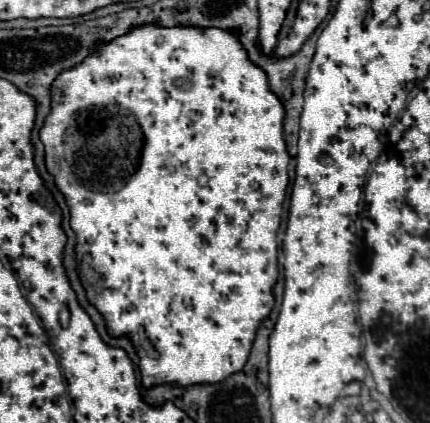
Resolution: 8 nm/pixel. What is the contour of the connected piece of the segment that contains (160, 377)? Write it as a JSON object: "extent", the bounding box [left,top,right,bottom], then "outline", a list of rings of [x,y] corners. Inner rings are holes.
{"extent":[42,23,288,389],"outline":[[[146,23],[146,25],[136,25],[132,27],[128,33],[120,35],[120,37],[114,37],[112,41],[96,41],[92,45],[92,51],[88,53],[88,57],[74,65],[72,69],[64,69],[62,73],[58,73],[58,77],[54,79],[52,83],[52,103],[50,103],[50,115],[47,116],[44,126],[42,127],[42,143],[44,143],[44,149],[46,149],[46,167],[48,167],[48,173],[54,175],[54,185],[56,189],[64,195],[66,199],[66,205],[70,209],[70,227],[74,229],[76,233],[76,259],[82,261],[86,259],[88,265],[92,265],[98,275],[100,275],[100,291],[98,295],[94,295],[92,291],[88,291],[88,301],[94,303],[94,307],[98,309],[98,313],[104,317],[106,321],[106,329],[108,329],[108,335],[110,337],[128,337],[136,355],[140,357],[140,373],[142,373],[142,387],[144,389],[150,389],[154,385],[172,385],[172,387],[190,387],[190,385],[214,385],[214,383],[220,383],[224,381],[226,377],[238,373],[244,369],[246,361],[248,361],[248,355],[250,355],[250,349],[252,349],[252,343],[254,343],[254,337],[256,337],[256,329],[258,325],[270,315],[270,311],[274,309],[274,293],[272,293],[272,287],[276,285],[278,281],[278,243],[276,243],[276,231],[280,227],[280,211],[282,211],[282,203],[284,203],[284,195],[286,195],[286,185],[288,185],[288,151],[286,151],[286,143],[284,143],[284,137],[282,137],[282,125],[284,125],[284,105],[282,101],[278,99],[276,93],[270,91],[270,85],[268,85],[268,77],[266,73],[254,65],[250,59],[248,59],[248,51],[244,49],[244,45],[240,43],[240,37],[238,33],[234,31],[228,31],[228,29],[218,29],[218,27],[196,27],[196,25],[176,25],[176,27],[162,27],[160,23]],[[58,149],[62,151],[64,155],[64,161],[58,157]],[[200,175],[206,175],[208,177],[208,183],[206,185],[200,185]]]}

